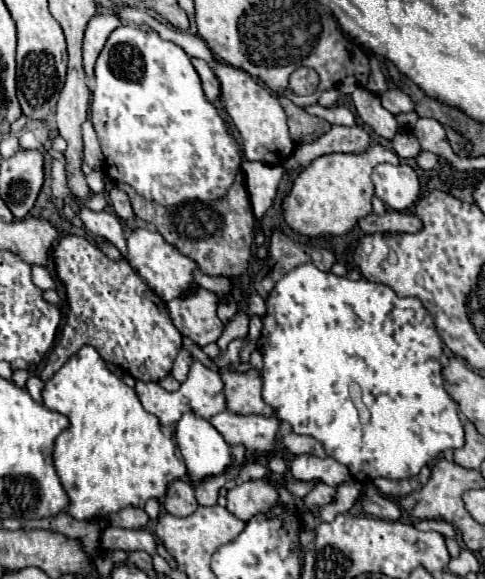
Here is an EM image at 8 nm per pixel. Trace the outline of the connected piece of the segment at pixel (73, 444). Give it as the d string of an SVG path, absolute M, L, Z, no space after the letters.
M87 345L87 347L83 347L79 353L75 353L75 355L45 383L45 389L43 389L43 403L45 403L51 411L57 411L57 413L61 413L61 415L65 415L65 417L69 419L69 429L65 429L65 431L57 437L57 441L55 441L55 447L53 447L53 465L55 465L55 469L57 469L57 475L59 475L59 479L61 479L61 485L63 485L67 497L69 497L67 513L69 513L71 517L75 517L75 519L93 519L93 517L107 517L107 515L111 515L111 513L119 513L119 511L125 509L125 507L145 507L145 503L147 503L149 499L161 499L161 497L165 495L165 491L167 491L167 485L169 485L171 481L175 481L175 479L171 479L171 477L173 477L173 467L175 467L175 465L173 465L173 463L175 463L173 457L177 455L177 445L175 445L175 441L173 441L171 437L167 437L167 435L161 431L159 421L155 419L155 415L151 415L151 413L147 413L147 411L143 409L143 405L141 405L139 397L135 395L135 391L133 391L131 387L127 387L117 375L113 375L113 373L105 367L103 359L99 357L99 353L97 353L91 345Z

